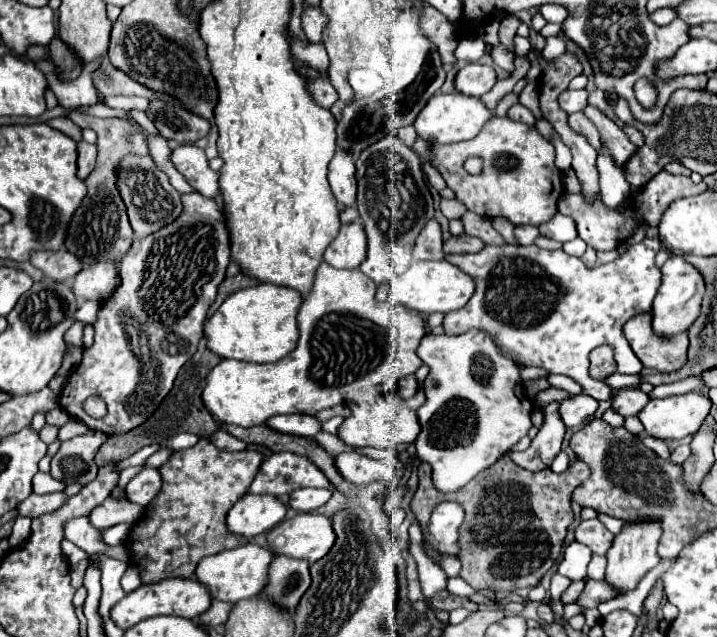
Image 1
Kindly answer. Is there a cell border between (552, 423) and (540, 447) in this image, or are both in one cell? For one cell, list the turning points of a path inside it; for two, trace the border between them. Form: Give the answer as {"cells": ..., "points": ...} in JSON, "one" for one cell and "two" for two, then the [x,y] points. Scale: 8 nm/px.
{"cells":"one","points":[[547,435]]}

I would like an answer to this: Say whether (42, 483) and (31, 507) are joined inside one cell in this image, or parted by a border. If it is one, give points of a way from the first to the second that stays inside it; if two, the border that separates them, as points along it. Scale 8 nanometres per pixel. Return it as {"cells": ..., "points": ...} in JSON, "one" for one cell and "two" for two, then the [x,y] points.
{"cells":"two","points":[[33,493],[43,495],[50,494],[53,492],[65,491]]}

